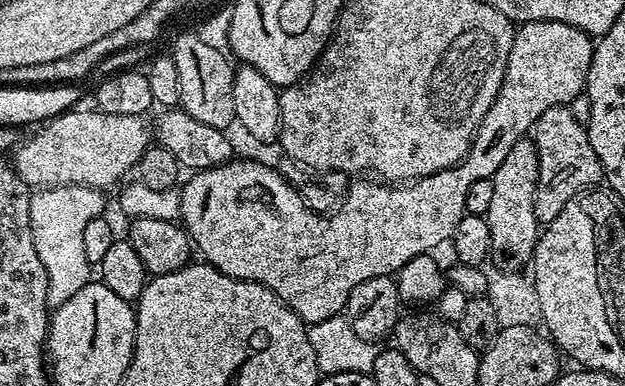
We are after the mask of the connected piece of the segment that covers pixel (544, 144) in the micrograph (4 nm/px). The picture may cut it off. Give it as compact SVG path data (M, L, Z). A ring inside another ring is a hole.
M567 105L545 109L533 128L535 151L539 155L537 193L533 197L533 213L540 225L546 225L569 205L573 196L596 186L603 179L603 166L589 145L587 128L570 113Z

